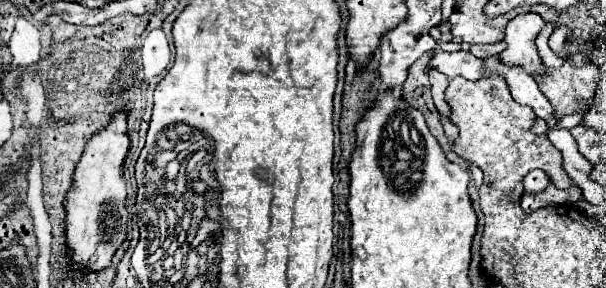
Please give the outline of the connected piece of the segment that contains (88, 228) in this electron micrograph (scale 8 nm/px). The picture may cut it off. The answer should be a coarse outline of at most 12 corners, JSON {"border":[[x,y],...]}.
{"border":[[127,110],[91,136],[65,196],[71,270],[127,238]]}

